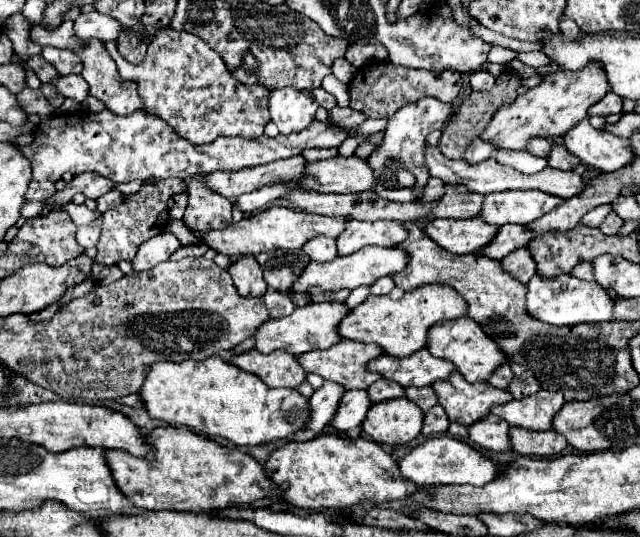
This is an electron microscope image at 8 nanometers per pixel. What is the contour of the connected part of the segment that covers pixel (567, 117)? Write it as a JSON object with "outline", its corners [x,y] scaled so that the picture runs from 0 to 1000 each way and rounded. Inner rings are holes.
{"outline":[[[920,119],[905,134],[870,130],[861,142],[852,142],[842,160],[811,175],[798,194],[783,197],[752,250],[752,261],[770,268],[777,279],[823,279],[823,264],[830,257],[880,253],[886,242],[902,235],[917,216],[920,197],[939,186],[948,171],[952,156],[945,134],[933,119]]]}

